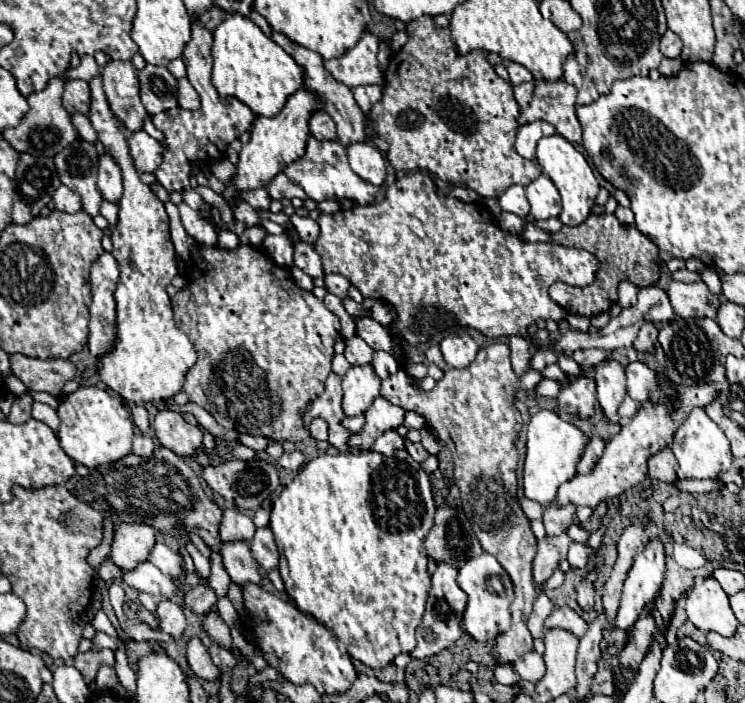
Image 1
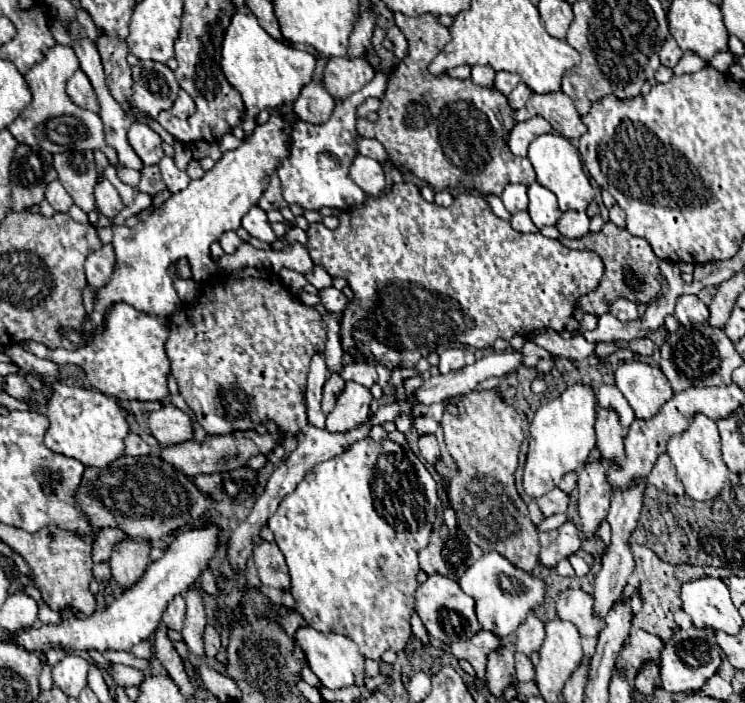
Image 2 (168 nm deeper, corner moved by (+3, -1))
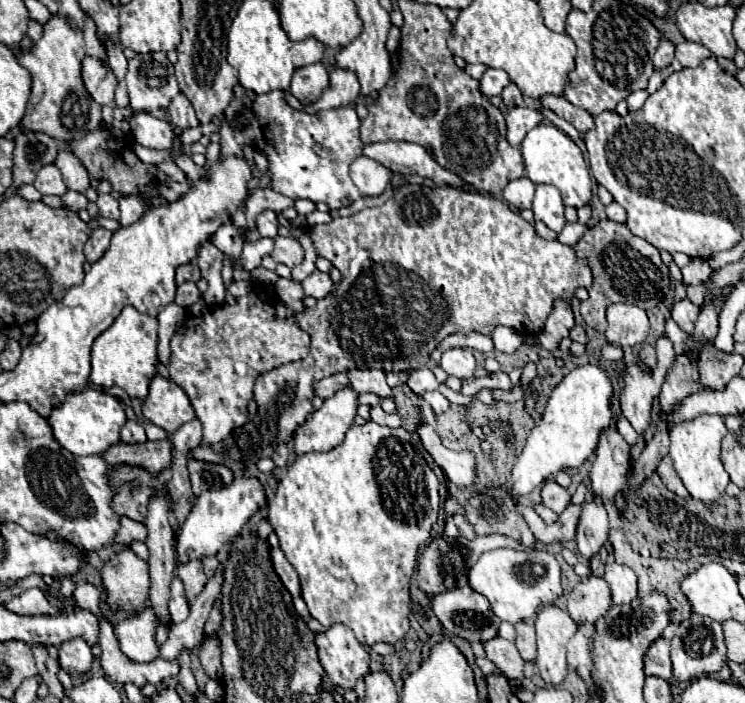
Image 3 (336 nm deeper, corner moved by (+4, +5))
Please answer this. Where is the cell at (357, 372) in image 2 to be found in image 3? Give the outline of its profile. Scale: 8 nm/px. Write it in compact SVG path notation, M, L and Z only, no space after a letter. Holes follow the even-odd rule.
M351 369L347 377L357 395L375 393L377 397L391 397L391 387L387 385L385 371L381 369Z

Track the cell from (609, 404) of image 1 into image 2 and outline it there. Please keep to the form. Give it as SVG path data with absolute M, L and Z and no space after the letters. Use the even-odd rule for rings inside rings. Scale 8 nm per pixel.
M598 407L596 413L596 447L602 453L602 461L614 459L616 463L624 463L624 427L620 427L620 419L616 411L610 407Z

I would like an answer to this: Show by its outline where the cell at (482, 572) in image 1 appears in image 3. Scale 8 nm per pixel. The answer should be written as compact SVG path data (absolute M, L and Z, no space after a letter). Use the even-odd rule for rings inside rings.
M493 549L481 553L479 561L469 569L469 585L477 593L491 601L493 613L507 621L519 623L531 619L537 609L553 603L561 593L561 569L557 559L547 551L515 551L515 549ZM535 565L541 565L543 575L535 573Z

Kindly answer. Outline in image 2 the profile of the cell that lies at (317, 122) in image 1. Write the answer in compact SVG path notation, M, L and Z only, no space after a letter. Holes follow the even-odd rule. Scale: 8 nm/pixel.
M310 81L302 91L300 97L294 103L294 113L312 125L326 123L334 111L336 101L330 97L330 93L324 89L324 85Z

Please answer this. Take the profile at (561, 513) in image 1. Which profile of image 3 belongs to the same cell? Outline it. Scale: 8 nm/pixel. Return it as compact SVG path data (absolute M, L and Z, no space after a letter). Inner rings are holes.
M543 485L543 491L541 491L541 497L543 497L543 505L553 509L555 513L563 513L563 509L569 505L571 501L571 495L567 489L563 489L561 485Z

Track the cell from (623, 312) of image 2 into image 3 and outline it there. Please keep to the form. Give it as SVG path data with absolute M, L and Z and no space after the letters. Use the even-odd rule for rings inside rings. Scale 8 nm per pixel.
M615 303L607 307L607 331L605 337L609 343L619 347L633 347L643 343L649 333L647 313L637 305Z

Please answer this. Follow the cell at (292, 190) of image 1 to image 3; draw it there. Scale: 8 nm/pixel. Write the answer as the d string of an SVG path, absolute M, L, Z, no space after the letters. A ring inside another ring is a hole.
M255 151L255 163L259 167L259 171L261 171L261 183L259 183L259 189L247 201L247 211L245 211L245 215L247 215L247 231L255 229L255 217L259 213L267 211L267 209L279 213L285 207L293 207L293 199L289 199L289 197L285 197L285 195L281 195L281 193L277 193L273 189L267 189L271 179L269 179L269 173L267 173L267 159L265 159L263 153Z

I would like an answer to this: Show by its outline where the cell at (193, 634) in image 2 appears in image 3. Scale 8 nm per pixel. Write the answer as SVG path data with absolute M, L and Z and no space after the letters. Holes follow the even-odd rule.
M199 559L195 561L187 561L187 563L181 563L177 567L177 577L183 581L185 585L185 593L187 593L187 599L189 603L203 591L205 583L207 583L207 577L203 573L203 565Z

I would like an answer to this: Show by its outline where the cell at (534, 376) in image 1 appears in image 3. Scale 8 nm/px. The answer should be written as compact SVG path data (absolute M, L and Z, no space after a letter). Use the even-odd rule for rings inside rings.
M555 301L551 315L547 317L543 329L537 335L539 337L539 343L545 349L549 349L549 351L557 349L559 347L559 341L569 335L569 331L573 329L573 325L575 323L573 323L571 305L567 301Z

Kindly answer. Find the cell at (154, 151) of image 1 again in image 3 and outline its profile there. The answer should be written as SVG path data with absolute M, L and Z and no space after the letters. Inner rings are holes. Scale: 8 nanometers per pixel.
M139 113L129 119L131 131L143 147L151 149L171 149L175 143L175 131L169 121L159 119L151 113Z

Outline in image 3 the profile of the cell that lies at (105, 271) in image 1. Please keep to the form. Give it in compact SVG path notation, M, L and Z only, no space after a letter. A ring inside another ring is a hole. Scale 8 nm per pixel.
M103 227L95 229L95 231L89 235L87 243L85 243L85 259L87 259L89 263L95 263L97 259L101 259L101 255L103 255L103 253L107 251L107 247L109 247L109 241L111 241L111 231L107 231L107 229L103 229Z

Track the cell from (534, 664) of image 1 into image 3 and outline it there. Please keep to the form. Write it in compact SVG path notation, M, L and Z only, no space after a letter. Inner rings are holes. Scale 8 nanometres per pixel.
M495 637L485 643L485 657L495 663L495 667L507 679L521 679L523 677L523 659L515 647L515 643Z

